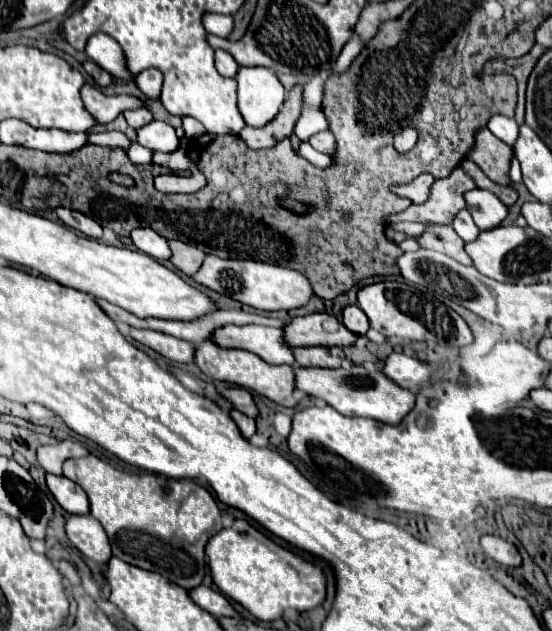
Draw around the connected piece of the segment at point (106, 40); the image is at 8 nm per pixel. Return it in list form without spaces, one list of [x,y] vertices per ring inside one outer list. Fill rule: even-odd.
[[[95,33],[87,41],[85,53],[89,55],[91,61],[101,65],[111,75],[123,77],[123,79],[133,79],[133,77],[129,77],[129,73],[125,73],[125,61],[121,61],[121,47],[111,37],[105,37],[103,33]]]

